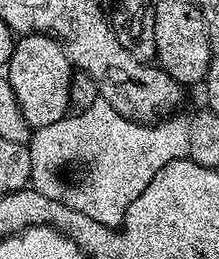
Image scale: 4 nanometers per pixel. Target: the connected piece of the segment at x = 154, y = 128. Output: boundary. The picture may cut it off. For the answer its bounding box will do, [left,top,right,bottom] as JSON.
[27,99,190,223]

